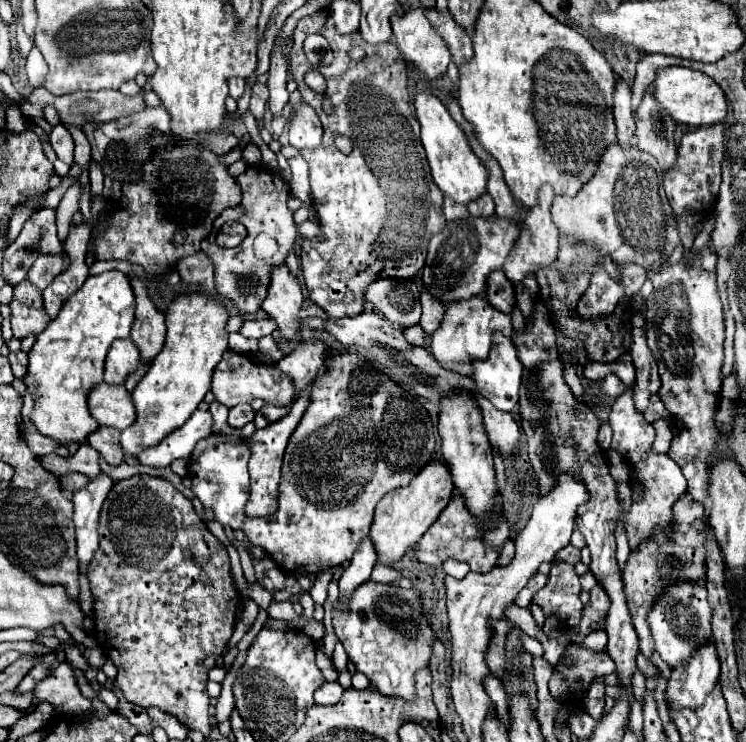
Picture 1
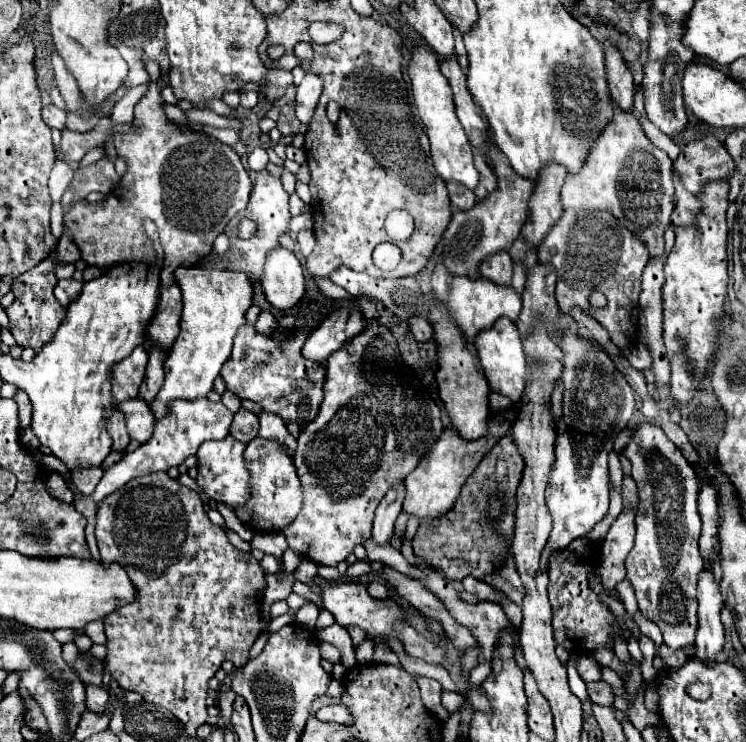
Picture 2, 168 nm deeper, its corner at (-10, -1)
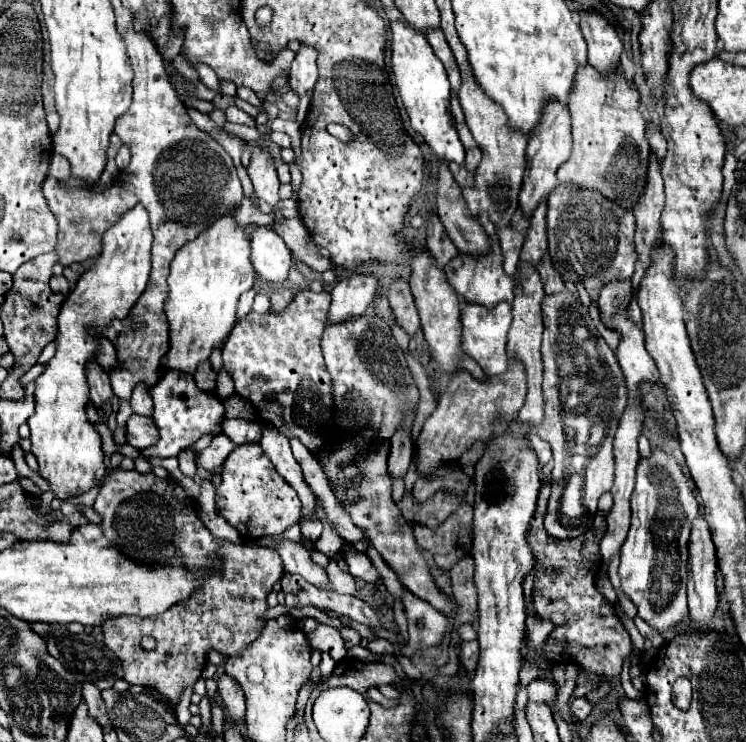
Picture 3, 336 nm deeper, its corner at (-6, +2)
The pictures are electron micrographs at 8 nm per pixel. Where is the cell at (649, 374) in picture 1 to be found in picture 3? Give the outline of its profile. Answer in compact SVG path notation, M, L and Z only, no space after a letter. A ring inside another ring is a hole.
M651 157L651 181L647 183L647 193L643 193L641 203L635 207L637 231L635 231L635 247L643 269L649 269L653 263L653 251L659 245L661 233L661 213L665 205L663 193L663 177L659 173L659 165L655 157Z

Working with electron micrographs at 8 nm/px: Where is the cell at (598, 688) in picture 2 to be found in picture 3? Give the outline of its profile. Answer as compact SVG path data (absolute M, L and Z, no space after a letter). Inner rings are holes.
M577 697L573 703L571 703L571 713L577 717L577 719L587 719L593 711L593 703L587 699L587 697Z

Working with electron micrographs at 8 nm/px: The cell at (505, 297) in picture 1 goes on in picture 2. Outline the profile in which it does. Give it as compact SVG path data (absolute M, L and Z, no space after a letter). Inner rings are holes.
M497 252L495 256L487 256L483 264L479 264L479 274L493 280L495 284L511 284L513 262L507 252Z

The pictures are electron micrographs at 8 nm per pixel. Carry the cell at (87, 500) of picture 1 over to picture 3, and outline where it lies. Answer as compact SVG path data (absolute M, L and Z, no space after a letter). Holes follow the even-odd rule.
M167 373L157 385L151 387L151 397L153 397L153 421L159 429L159 441L143 449L141 455L145 459L151 457L175 457L183 449L191 447L199 437L203 435L219 435L221 433L221 423L225 419L225 407L219 397L213 393L201 391L193 377L179 377L185 373Z

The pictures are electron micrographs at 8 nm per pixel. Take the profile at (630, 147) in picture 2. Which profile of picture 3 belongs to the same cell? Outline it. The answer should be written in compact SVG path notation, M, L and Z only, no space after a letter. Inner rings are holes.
M589 65L575 77L575 93L571 93L571 157L557 169L557 179L563 185L595 189L619 207L633 211L635 203L647 187L647 171L651 149L645 137L645 119L637 109L639 91L627 85L623 75L599 77Z

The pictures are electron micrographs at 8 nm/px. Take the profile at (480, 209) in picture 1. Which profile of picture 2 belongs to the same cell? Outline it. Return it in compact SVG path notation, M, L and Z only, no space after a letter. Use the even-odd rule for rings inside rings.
M473 150L473 156L475 156L475 168L479 172L479 186L475 188L475 194L479 200L483 200L487 194L491 194L497 188L497 178L495 178L491 166L487 164L485 156L479 156L479 152L475 152L475 150Z

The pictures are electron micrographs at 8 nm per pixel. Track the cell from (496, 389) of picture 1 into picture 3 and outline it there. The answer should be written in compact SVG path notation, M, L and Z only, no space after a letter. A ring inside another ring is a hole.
M503 301L503 305L497 305L495 309L479 309L479 305L467 307L465 303L461 323L463 323L463 351L481 365L485 375L489 377L503 375L507 371L505 343L507 343L507 331L511 327L511 305Z

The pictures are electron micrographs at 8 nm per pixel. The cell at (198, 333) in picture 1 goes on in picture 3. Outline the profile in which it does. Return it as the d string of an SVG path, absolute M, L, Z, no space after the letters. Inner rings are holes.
M221 217L217 225L205 229L195 241L189 241L175 253L171 261L169 273L169 297L165 301L165 313L169 319L169 353L163 361L163 371L177 369L183 373L195 373L197 365L211 357L213 347L227 341L235 321L237 321L237 305L241 293L249 291L255 281L255 269L249 261L249 241L245 239L243 227L233 223L233 217Z

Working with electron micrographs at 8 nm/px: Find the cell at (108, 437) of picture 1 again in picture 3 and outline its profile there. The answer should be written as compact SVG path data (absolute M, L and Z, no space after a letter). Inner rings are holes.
M91 365L91 401L95 407L103 407L115 397L109 377L99 369L99 365Z

